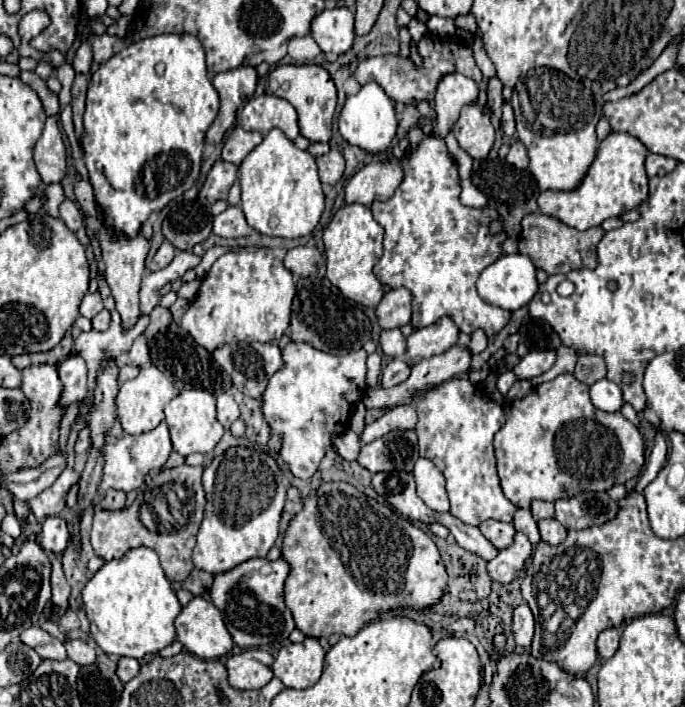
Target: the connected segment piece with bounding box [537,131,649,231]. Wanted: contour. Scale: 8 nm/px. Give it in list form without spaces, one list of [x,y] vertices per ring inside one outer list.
[[[613,131],[607,135],[597,149],[595,161],[591,163],[587,175],[573,191],[541,191],[539,193],[539,209],[549,217],[557,217],[569,227],[579,231],[599,227],[609,217],[619,217],[623,211],[635,209],[641,201],[647,199],[647,173],[645,173],[645,145],[629,135]]]

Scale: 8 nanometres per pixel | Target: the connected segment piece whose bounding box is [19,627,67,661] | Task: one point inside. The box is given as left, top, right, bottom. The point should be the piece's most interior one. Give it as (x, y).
(48, 647)

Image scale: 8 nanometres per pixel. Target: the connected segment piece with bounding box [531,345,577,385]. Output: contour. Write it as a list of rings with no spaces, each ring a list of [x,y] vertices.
[[[561,345],[561,347],[557,349],[557,361],[555,361],[555,365],[553,365],[547,373],[531,379],[531,383],[533,383],[533,385],[539,385],[539,383],[543,383],[543,381],[555,379],[555,377],[561,375],[561,373],[573,373],[575,363],[577,363],[577,353],[575,353],[573,349]]]

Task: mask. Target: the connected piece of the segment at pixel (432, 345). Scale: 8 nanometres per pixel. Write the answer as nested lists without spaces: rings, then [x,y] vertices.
[[[441,317],[437,323],[417,329],[407,337],[407,355],[409,359],[441,355],[457,343],[457,335],[455,323],[449,317]]]

